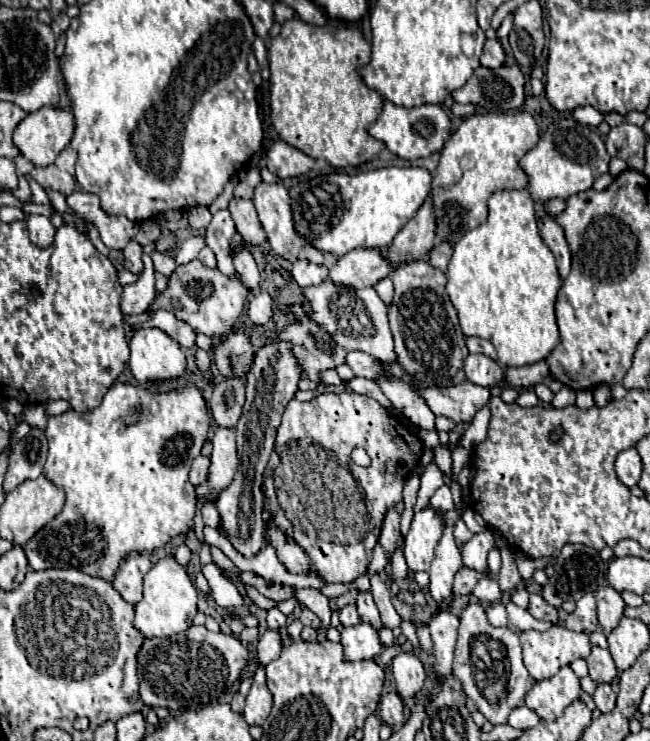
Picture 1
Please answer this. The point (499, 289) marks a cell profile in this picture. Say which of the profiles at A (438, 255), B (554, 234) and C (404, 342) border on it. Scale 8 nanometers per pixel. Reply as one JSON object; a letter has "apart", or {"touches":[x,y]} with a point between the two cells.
{"A":{"touches":[450,259]},"B":{"touches":[549,249]},"C":{"touches":[453,306]}}

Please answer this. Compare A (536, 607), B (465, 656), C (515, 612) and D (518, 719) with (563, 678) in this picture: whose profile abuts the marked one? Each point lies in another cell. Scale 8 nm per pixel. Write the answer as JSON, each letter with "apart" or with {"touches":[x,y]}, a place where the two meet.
{"A":"apart","B":{"touches":[527,692]},"C":"apart","D":{"touches":[532,711]}}

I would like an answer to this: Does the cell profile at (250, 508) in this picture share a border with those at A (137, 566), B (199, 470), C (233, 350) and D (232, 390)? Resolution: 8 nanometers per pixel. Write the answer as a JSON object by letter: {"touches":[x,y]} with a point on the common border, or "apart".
{"A":"apart","B":"apart","C":{"touches":[250,363]},"D":{"touches":[244,402]}}

